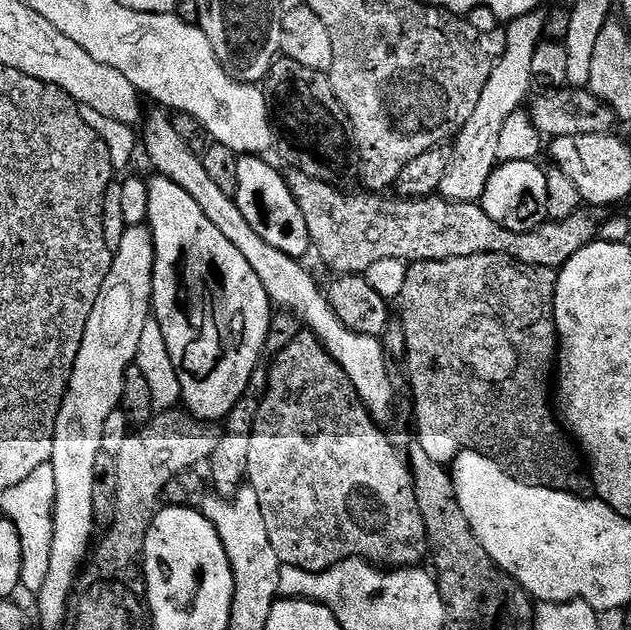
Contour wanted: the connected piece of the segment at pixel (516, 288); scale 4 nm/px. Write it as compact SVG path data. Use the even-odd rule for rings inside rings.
M482 253L481 255L465 255L444 261L416 261L408 264L405 291L401 298L403 305L403 334L407 343L405 362L407 373L411 376L411 393L415 396L415 429L419 432L418 448L433 459L433 463L450 466L459 453L472 449L484 453L506 469L512 477L524 481L526 485L536 485L546 489L556 489L562 493L586 494L592 488L591 474L585 468L584 458L577 448L576 442L569 436L568 430L561 424L556 410L553 408L553 389L547 386L547 376L552 376L553 366L557 361L557 334L555 331L555 288L559 278L556 270L536 265L522 265L505 255Z

